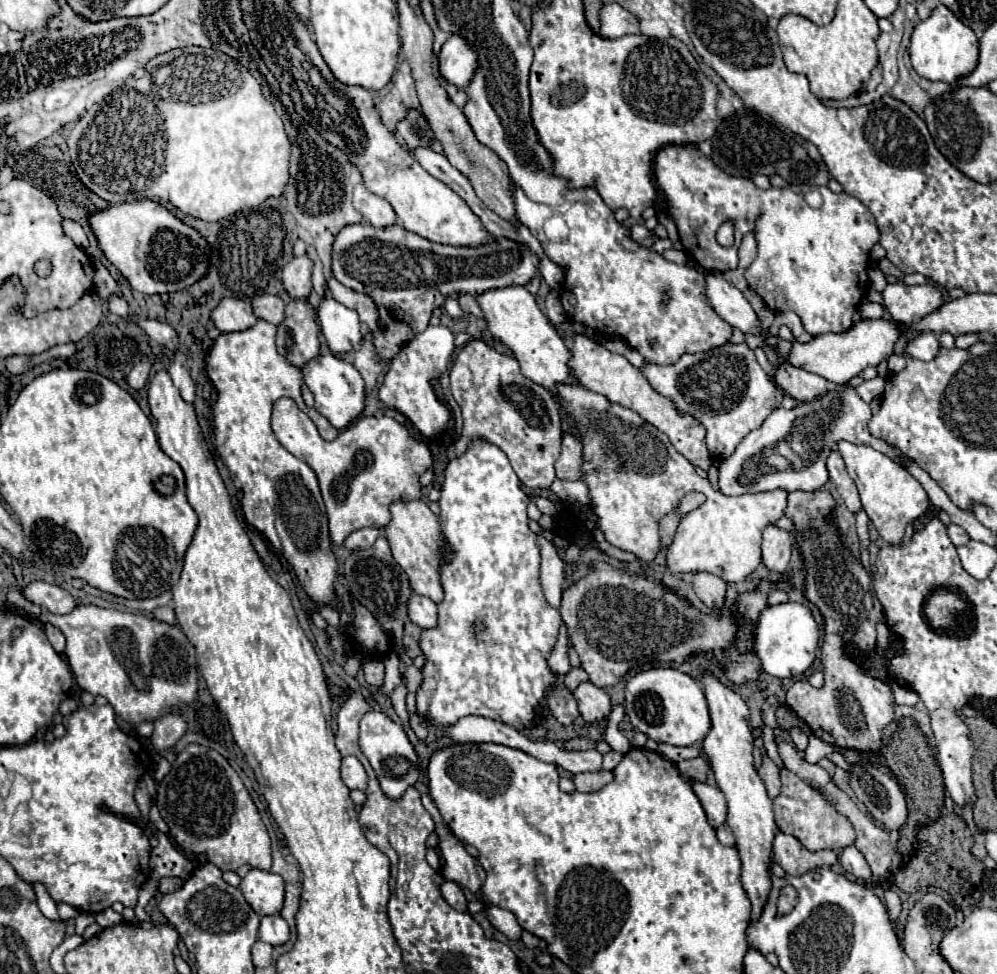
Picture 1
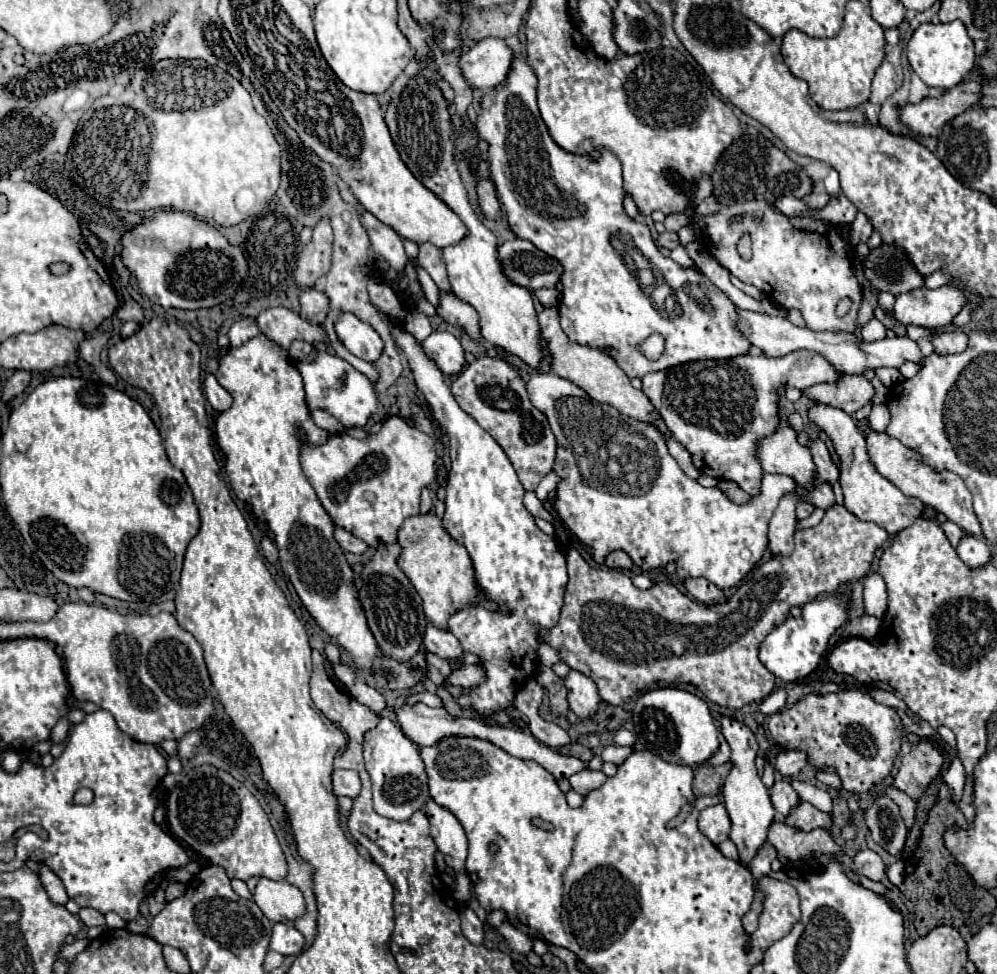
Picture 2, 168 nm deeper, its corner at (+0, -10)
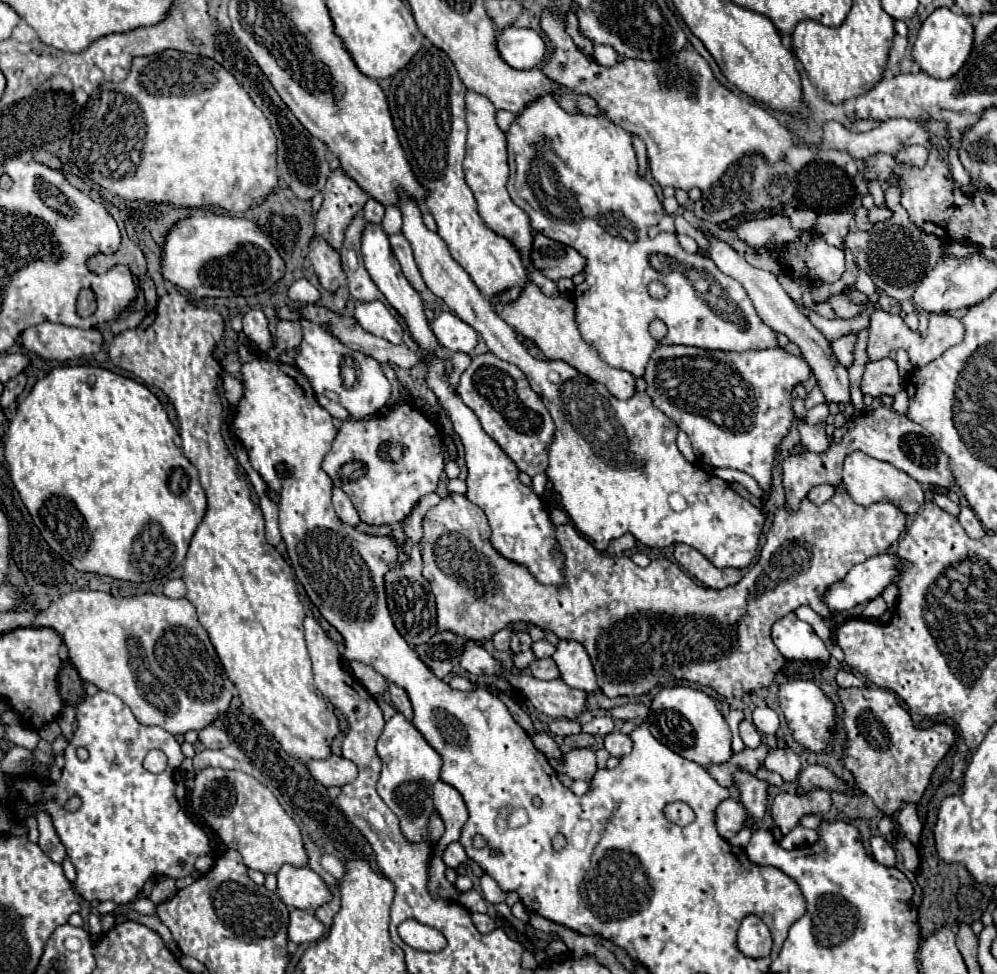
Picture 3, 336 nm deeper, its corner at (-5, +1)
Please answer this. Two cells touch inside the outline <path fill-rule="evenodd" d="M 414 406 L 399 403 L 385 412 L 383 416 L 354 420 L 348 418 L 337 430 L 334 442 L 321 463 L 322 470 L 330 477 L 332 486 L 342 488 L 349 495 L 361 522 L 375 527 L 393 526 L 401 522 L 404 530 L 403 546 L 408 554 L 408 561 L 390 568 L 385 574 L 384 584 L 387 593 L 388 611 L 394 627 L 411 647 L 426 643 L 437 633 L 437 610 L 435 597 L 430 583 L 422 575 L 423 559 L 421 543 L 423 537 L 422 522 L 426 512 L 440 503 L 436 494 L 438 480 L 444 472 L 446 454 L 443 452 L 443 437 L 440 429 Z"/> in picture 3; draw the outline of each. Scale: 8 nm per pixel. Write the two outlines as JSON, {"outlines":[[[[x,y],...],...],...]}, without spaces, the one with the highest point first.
{"outlines":[[[[399,403],[383,416],[354,420],[348,418],[337,430],[334,442],[321,463],[332,486],[342,488],[349,495],[361,522],[375,527],[393,526],[410,515],[418,501],[435,492],[444,472],[446,454],[440,429],[414,406]]],[[[436,492],[430,493],[422,497],[416,507],[412,509],[410,515],[401,522],[404,530],[403,546],[408,554],[408,561],[390,568],[385,574],[384,584],[387,593],[388,611],[394,627],[400,636],[403,637],[406,643],[411,647],[426,643],[437,633],[437,610],[435,607],[435,597],[432,594],[430,583],[422,575],[423,559],[421,556],[421,543],[423,537],[422,522],[425,518],[426,512],[440,503],[441,497]]]]}

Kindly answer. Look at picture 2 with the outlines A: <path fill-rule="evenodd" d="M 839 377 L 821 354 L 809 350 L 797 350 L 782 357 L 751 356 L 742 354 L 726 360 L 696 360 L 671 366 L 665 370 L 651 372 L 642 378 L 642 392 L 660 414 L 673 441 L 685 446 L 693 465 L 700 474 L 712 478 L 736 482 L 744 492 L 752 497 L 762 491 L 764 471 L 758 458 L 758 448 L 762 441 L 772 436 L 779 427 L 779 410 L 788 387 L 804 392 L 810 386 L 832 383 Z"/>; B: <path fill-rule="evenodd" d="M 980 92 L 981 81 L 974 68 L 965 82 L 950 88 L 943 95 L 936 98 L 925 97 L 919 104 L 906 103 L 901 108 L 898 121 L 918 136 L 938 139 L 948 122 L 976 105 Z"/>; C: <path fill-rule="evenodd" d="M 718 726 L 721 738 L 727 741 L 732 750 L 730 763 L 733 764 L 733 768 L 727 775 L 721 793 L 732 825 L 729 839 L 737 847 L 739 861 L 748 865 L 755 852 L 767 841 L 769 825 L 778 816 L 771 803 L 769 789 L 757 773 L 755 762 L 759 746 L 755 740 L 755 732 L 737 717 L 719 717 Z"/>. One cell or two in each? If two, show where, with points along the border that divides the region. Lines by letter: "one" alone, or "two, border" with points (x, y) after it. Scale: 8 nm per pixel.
A: one
B: one
C: one

